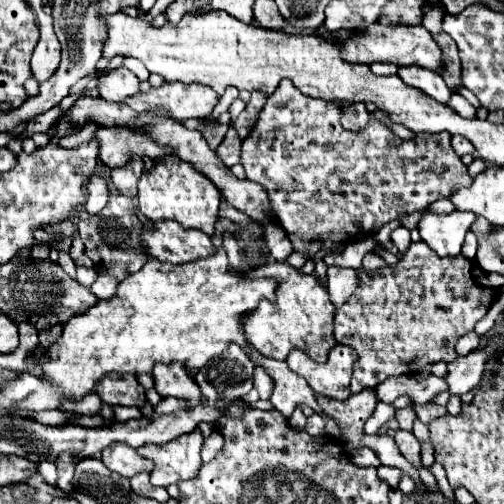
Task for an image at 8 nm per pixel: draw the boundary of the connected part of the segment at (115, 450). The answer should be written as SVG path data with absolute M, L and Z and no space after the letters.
M113 443L111 447L103 449L101 461L109 467L109 471L115 471L127 479L131 479L137 473L151 473L151 467L155 467L151 463L151 459L141 457L133 447L125 445L125 443Z

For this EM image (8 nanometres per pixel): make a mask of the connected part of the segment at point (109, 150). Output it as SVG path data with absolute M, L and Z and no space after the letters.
M103 127L97 131L99 139L99 159L109 167L121 167L125 155L134 153L139 157L163 157L173 153L171 147L159 147L147 131L133 131L128 128Z

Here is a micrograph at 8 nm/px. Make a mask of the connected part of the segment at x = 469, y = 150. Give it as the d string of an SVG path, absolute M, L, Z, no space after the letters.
M454 135L451 138L451 145L454 151L459 155L472 154L474 151L473 145L464 137L460 135Z

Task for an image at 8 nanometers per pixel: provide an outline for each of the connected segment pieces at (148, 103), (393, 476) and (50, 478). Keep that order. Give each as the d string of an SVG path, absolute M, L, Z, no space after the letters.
M163 83L159 89L151 89L149 93L139 93L135 97L139 111L147 111L151 107L163 107L173 113L173 119L201 119L211 115L219 97L211 89L197 89L197 85L183 83Z
M383 465L377 467L377 475L379 475L383 481L387 481L389 487L397 487L397 483L399 483L399 479L401 479L401 473L403 473L403 471L399 471L399 469L395 469L395 467L383 467Z
M39 461L39 463L35 463L35 469L37 469L37 473L41 473L47 479L47 483L55 485L57 469L55 469L55 463L53 461Z

